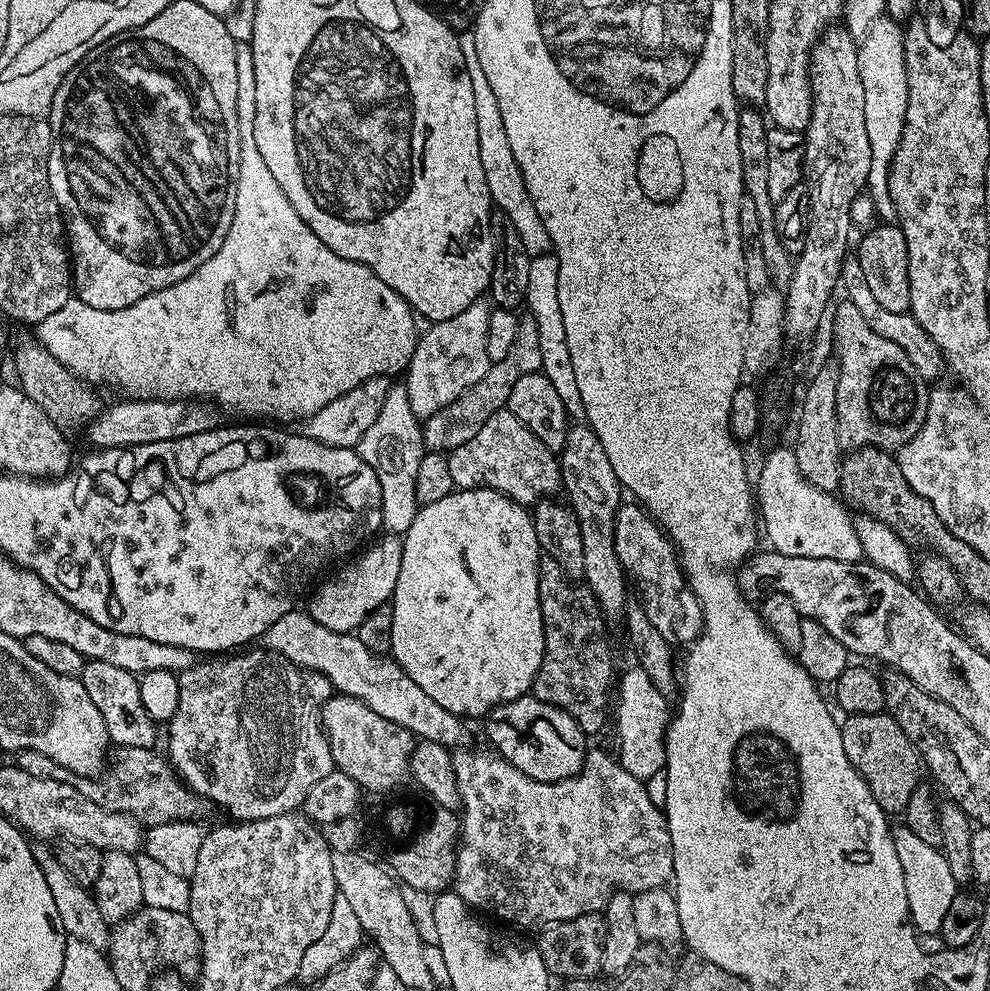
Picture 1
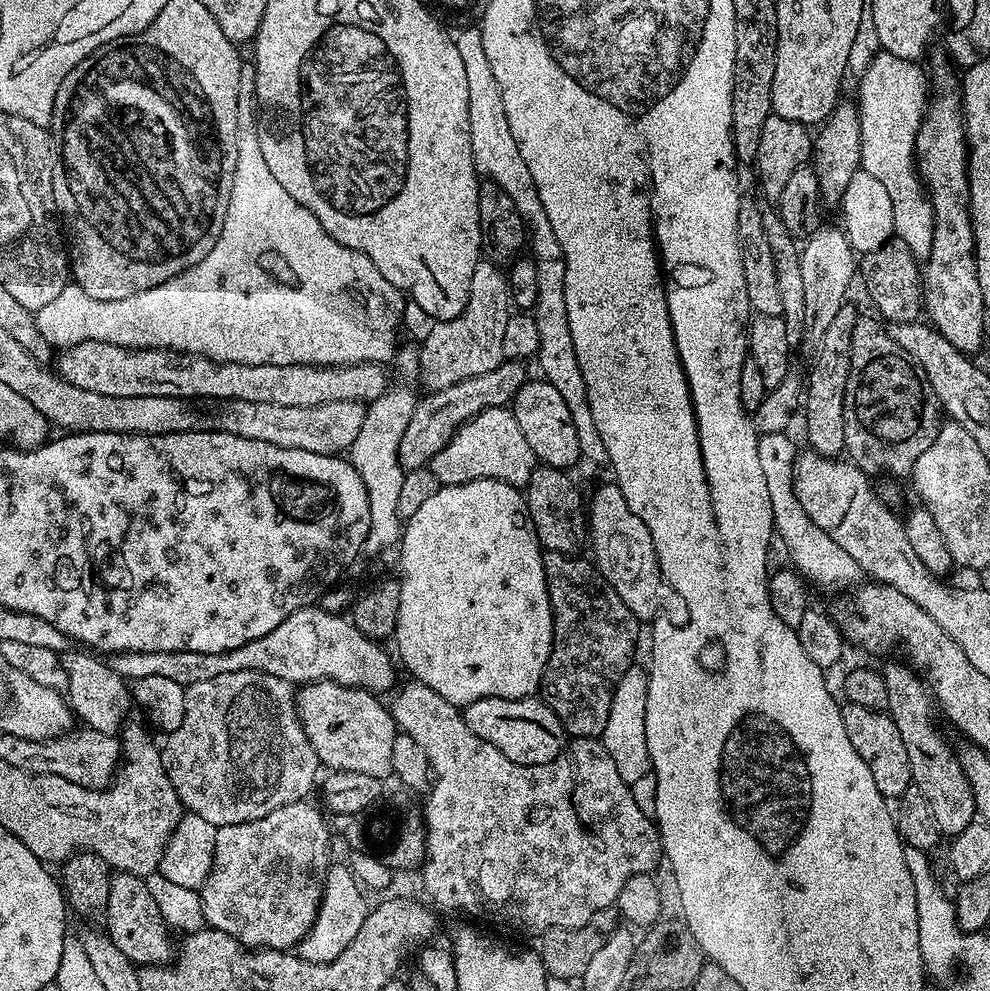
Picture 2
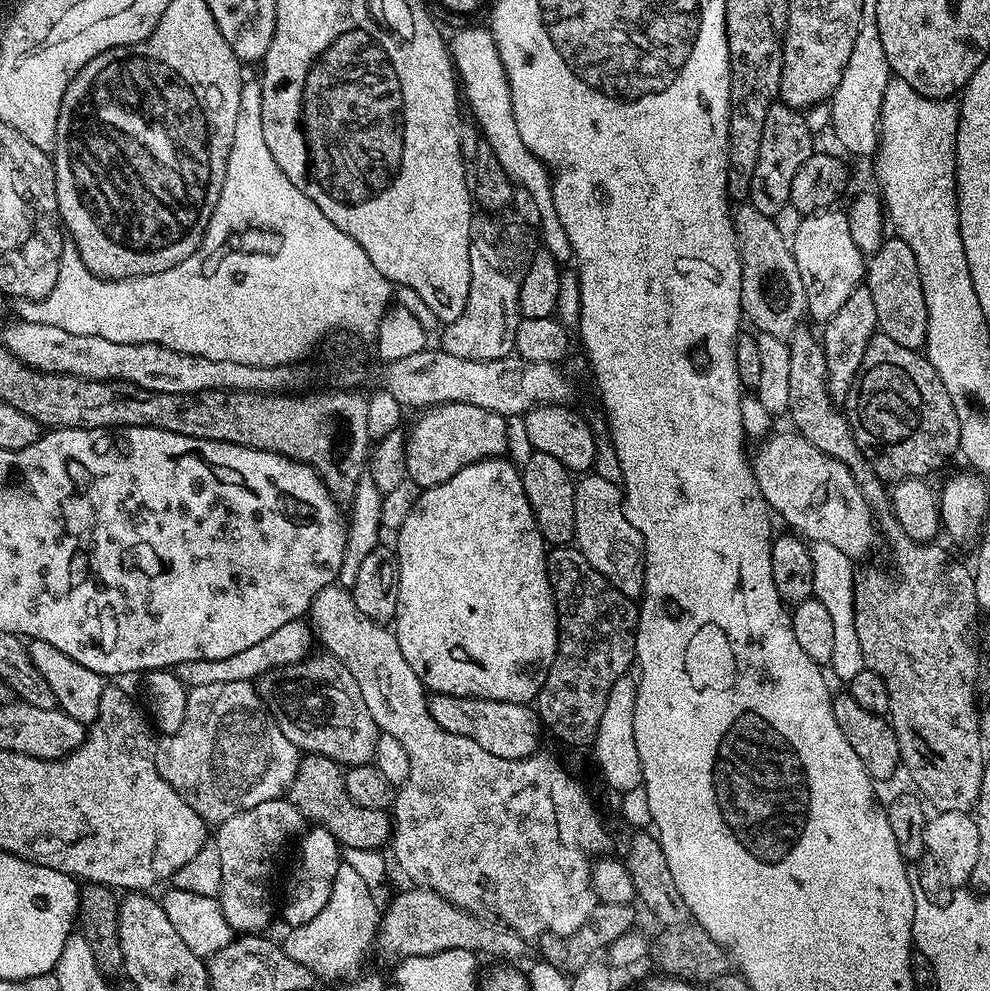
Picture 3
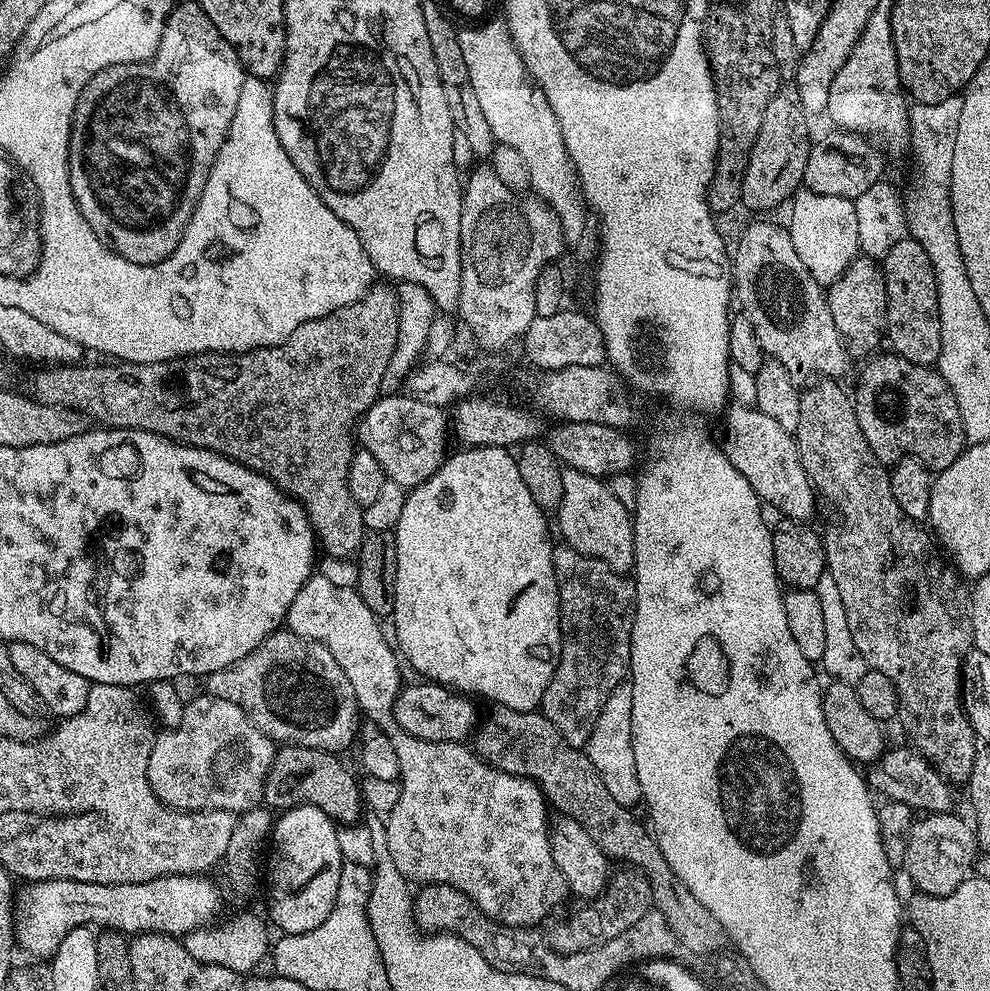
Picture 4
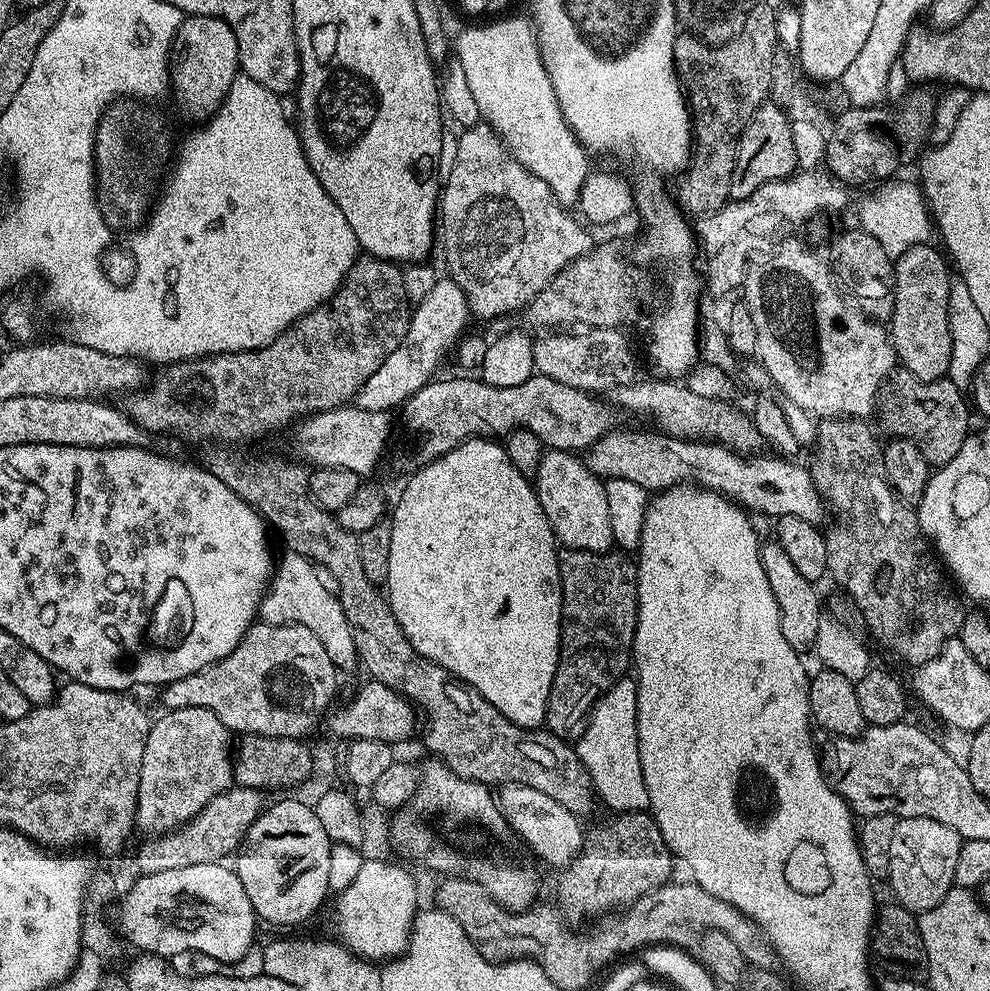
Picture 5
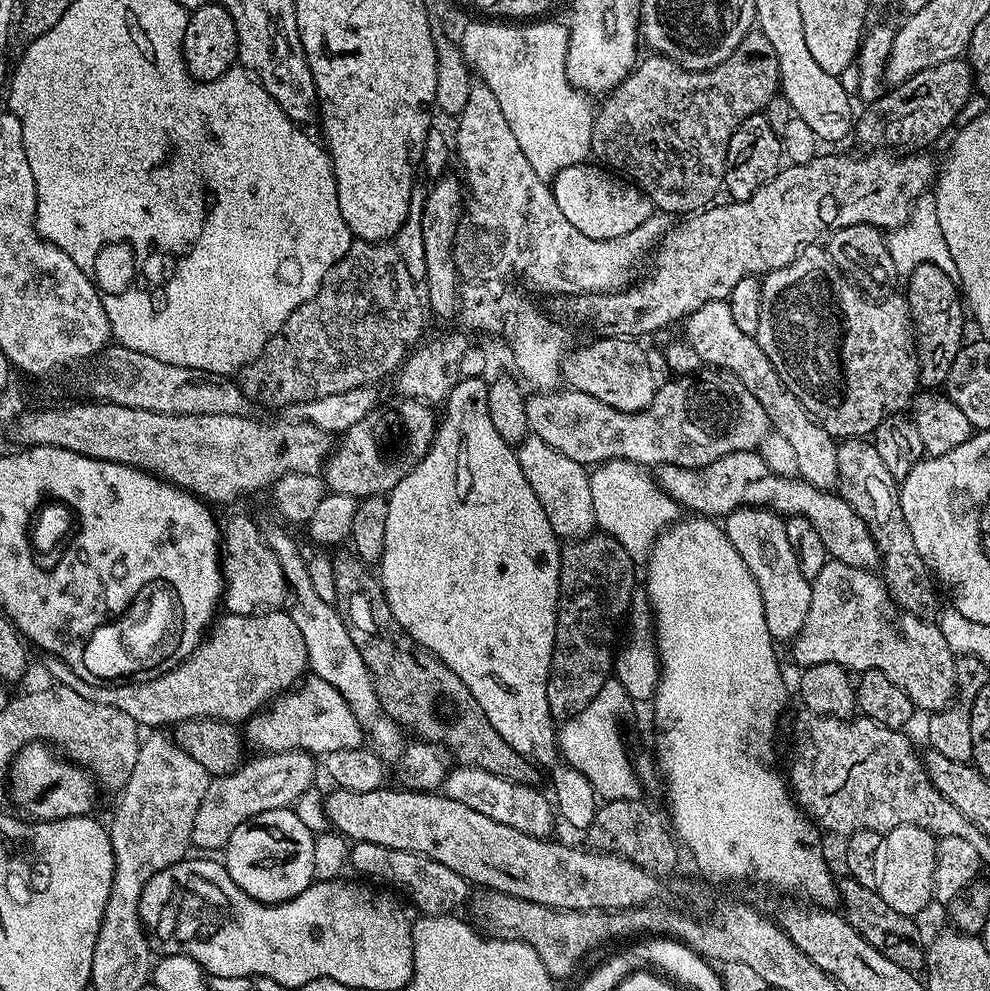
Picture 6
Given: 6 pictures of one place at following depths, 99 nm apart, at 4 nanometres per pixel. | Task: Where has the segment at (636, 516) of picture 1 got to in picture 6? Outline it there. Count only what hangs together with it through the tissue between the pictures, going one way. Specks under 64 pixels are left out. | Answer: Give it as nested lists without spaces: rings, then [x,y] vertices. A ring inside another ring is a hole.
[[[531,434],[516,448],[516,457],[522,466],[522,474],[526,474],[526,482],[530,482],[530,490],[538,494],[538,502],[542,510],[546,510],[546,518],[550,518],[550,526],[557,538],[571,542],[593,535],[597,525],[589,469],[566,458],[566,454],[558,454],[554,446],[546,446],[542,438]]]

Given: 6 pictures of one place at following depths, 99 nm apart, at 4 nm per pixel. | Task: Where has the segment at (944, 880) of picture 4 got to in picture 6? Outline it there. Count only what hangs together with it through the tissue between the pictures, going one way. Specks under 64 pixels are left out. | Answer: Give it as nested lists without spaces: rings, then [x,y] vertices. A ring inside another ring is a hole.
[[[898,826],[894,830],[881,835],[878,854],[874,854],[874,882],[876,883],[876,892],[882,898],[882,902],[886,902],[891,909],[898,910],[899,914],[913,918],[919,917],[919,912],[928,903],[933,903],[937,845],[937,837],[918,826]]]

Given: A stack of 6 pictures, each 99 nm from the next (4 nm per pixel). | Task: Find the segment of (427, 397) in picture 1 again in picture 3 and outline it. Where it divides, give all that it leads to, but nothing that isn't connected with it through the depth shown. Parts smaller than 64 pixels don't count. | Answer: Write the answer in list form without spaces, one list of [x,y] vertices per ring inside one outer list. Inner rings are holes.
[[[500,218],[477,219],[470,238],[470,294],[466,310],[454,322],[444,324],[439,347],[467,360],[497,360],[513,355],[516,331],[521,322],[519,287],[530,266],[534,242],[520,224],[507,224]]]

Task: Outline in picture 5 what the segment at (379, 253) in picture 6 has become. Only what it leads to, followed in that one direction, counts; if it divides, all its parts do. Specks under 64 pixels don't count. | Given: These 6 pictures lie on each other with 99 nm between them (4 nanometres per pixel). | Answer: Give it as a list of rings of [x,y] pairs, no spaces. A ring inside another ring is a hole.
[[[361,255],[346,274],[340,289],[314,311],[298,317],[274,342],[249,352],[217,352],[215,356],[181,360],[179,364],[161,367],[152,385],[150,380],[147,386],[123,397],[122,410],[149,434],[169,432],[188,444],[248,444],[279,428],[287,429],[315,412],[345,407],[366,378],[370,378],[370,374],[398,350],[402,338],[406,338],[413,305],[407,298],[402,276],[399,263]]]

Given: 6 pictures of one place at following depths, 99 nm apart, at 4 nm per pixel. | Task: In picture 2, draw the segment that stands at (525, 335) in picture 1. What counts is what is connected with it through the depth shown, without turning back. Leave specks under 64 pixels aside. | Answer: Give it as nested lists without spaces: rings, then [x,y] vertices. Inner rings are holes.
[[[507,360],[489,374],[480,374],[476,378],[464,379],[454,386],[444,387],[440,391],[427,393],[417,401],[406,431],[399,442],[399,462],[408,471],[425,467],[431,463],[434,454],[450,440],[466,421],[476,417],[484,409],[501,408],[509,405],[518,390],[528,379],[525,363],[519,360]]]

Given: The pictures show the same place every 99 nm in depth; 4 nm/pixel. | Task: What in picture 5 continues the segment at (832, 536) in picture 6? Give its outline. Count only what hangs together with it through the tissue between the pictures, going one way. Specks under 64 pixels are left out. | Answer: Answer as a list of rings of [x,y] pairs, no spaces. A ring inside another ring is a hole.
[[[655,431],[654,436],[615,436],[615,434],[609,434],[598,442],[594,442],[583,453],[582,459],[584,465],[592,471],[595,476],[600,477],[601,480],[607,482],[614,479],[626,479],[628,482],[634,482],[635,485],[644,488],[648,494],[655,494],[657,492],[664,492],[667,488],[678,488],[681,486],[695,486],[698,488],[705,488],[707,492],[717,492],[719,496],[725,496],[727,500],[731,500],[732,503],[740,505],[741,508],[747,510],[749,513],[755,514],[755,512],[761,512],[764,516],[772,516],[771,518],[779,518],[782,516],[793,516],[794,518],[802,518],[802,522],[810,522],[817,526],[823,525],[825,516],[826,520],[826,505],[822,497],[818,494],[818,490],[814,486],[812,481],[812,473],[807,467],[804,468],[800,464],[792,464],[791,459],[779,458],[777,455],[772,456],[760,456],[761,454],[741,454],[732,451],[725,444],[719,442],[693,442],[690,440],[681,440],[674,436],[666,436],[661,431]]]

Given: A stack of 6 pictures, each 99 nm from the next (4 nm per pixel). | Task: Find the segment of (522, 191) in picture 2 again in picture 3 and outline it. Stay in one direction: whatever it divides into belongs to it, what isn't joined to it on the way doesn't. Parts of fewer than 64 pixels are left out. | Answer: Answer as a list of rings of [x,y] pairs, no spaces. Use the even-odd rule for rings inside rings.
[[[464,28],[450,36],[452,63],[456,66],[456,75],[462,85],[462,96],[466,108],[472,111],[476,124],[480,127],[483,143],[494,150],[498,162],[502,162],[502,170],[512,179],[513,185],[520,188],[532,199],[532,208],[540,219],[540,236],[542,247],[550,252],[559,262],[573,259],[570,238],[566,238],[566,230],[562,230],[562,222],[558,222],[558,214],[554,210],[554,194],[552,193],[552,177],[548,167],[526,148],[518,134],[518,126],[514,122],[514,110],[510,98],[510,86],[506,78],[506,70],[502,66],[502,58],[498,58],[498,49],[491,31],[484,28]]]

